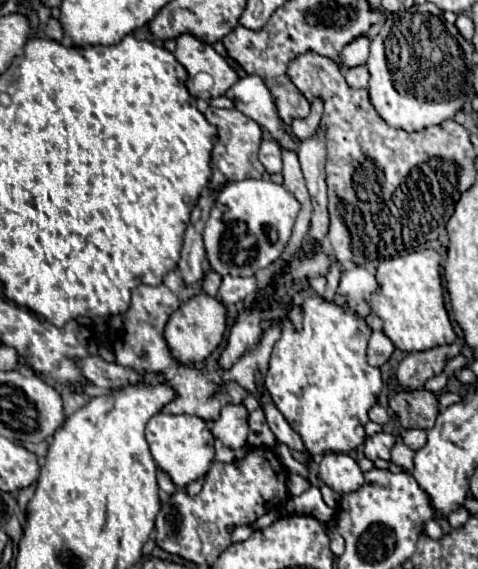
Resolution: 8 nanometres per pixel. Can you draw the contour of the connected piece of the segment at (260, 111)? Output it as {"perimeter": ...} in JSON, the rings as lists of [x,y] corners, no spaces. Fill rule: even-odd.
{"perimeter":[[[248,75],[248,77],[240,79],[236,85],[232,85],[228,89],[226,97],[230,97],[236,103],[236,109],[240,113],[244,113],[246,117],[254,119],[258,125],[268,129],[268,133],[280,143],[282,149],[286,149],[286,151],[298,149],[298,143],[284,129],[284,125],[278,117],[276,103],[274,103],[270,89],[264,85],[264,81],[260,77]]]}

